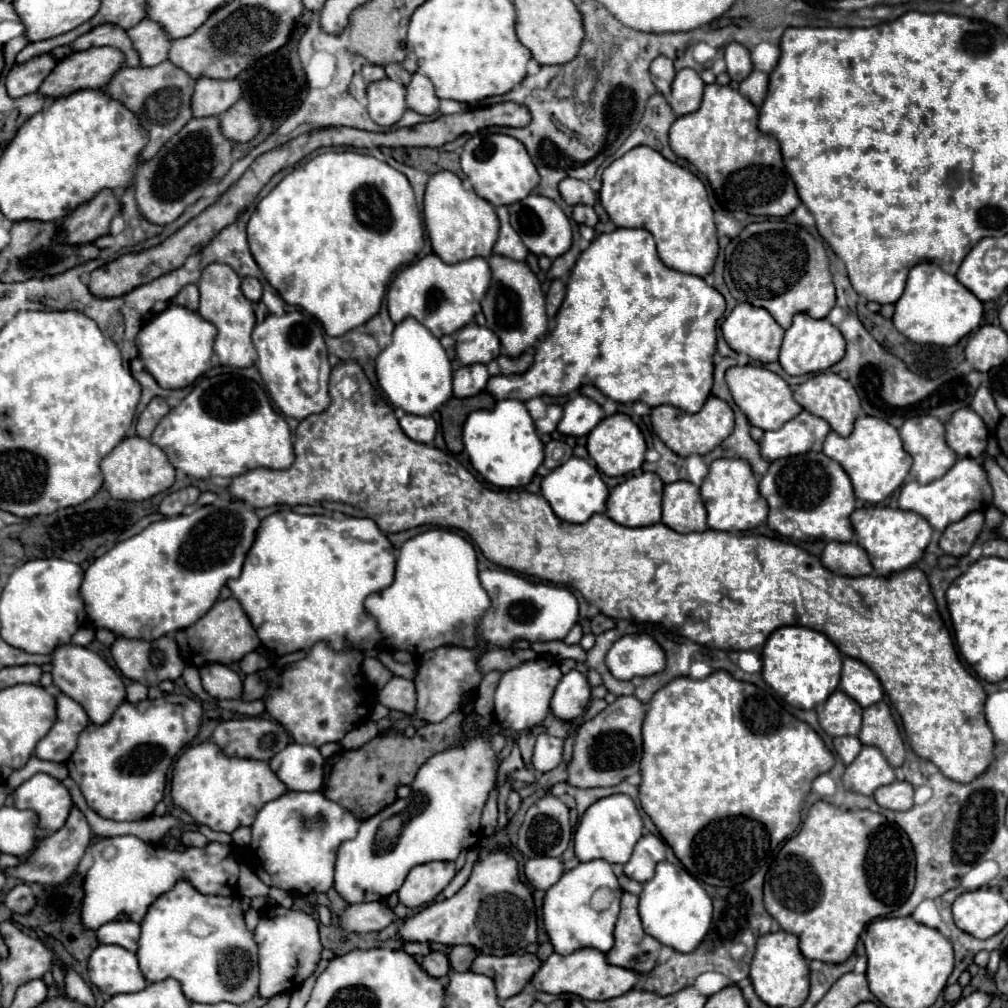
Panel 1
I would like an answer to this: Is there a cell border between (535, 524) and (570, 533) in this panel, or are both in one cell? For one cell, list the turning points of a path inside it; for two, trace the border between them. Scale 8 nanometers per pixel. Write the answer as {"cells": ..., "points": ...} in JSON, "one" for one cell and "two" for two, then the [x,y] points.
{"cells":"one","points":[[553,533]]}

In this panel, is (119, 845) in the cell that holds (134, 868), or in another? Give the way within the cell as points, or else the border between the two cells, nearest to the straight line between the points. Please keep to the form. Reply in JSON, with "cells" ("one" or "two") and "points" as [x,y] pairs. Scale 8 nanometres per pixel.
{"cells":"one","points":[[125,855]]}

